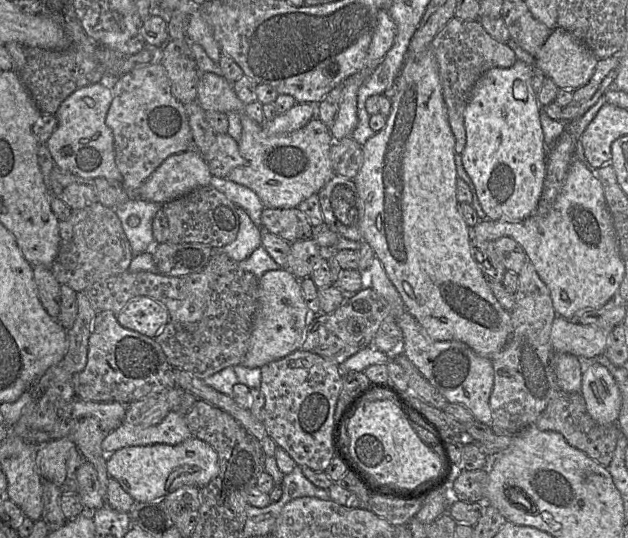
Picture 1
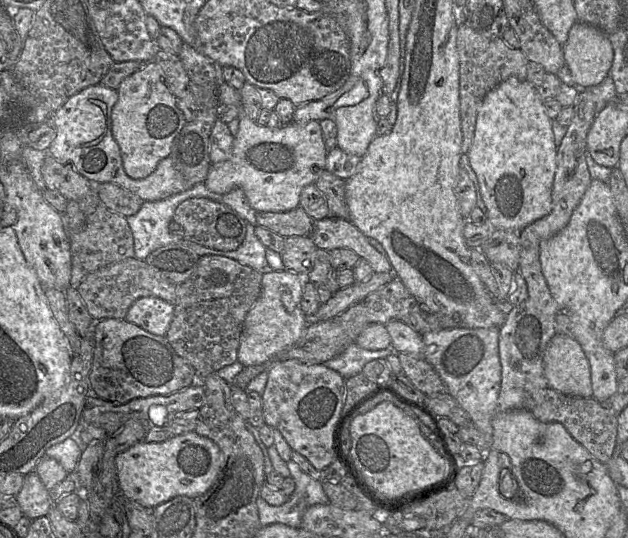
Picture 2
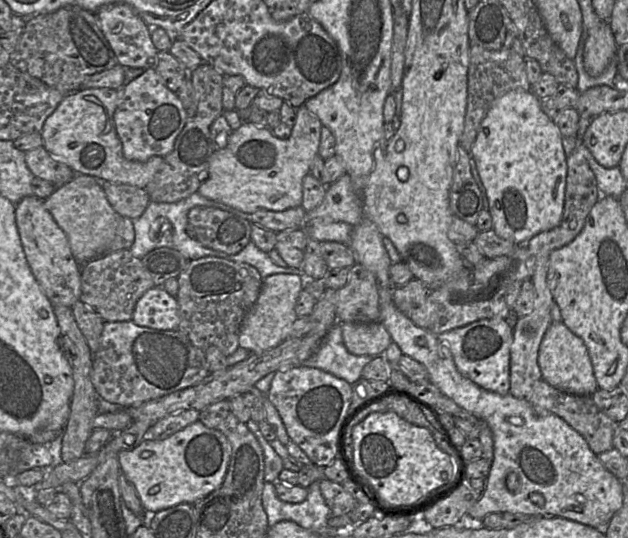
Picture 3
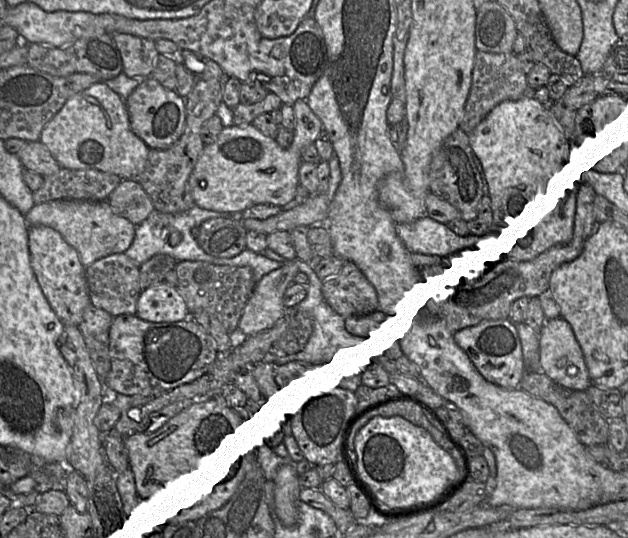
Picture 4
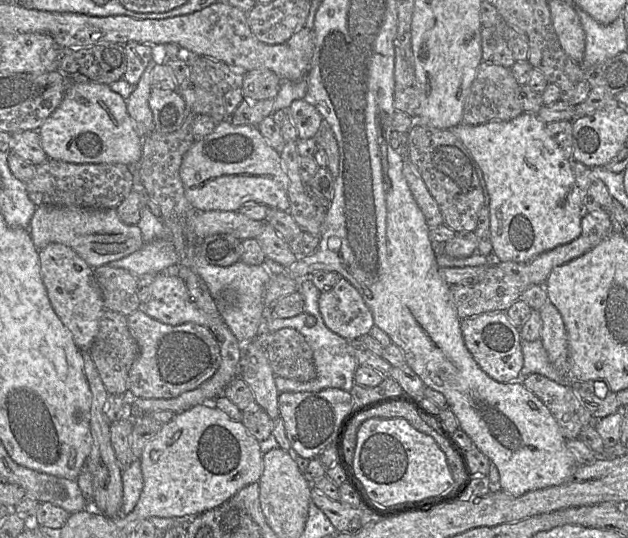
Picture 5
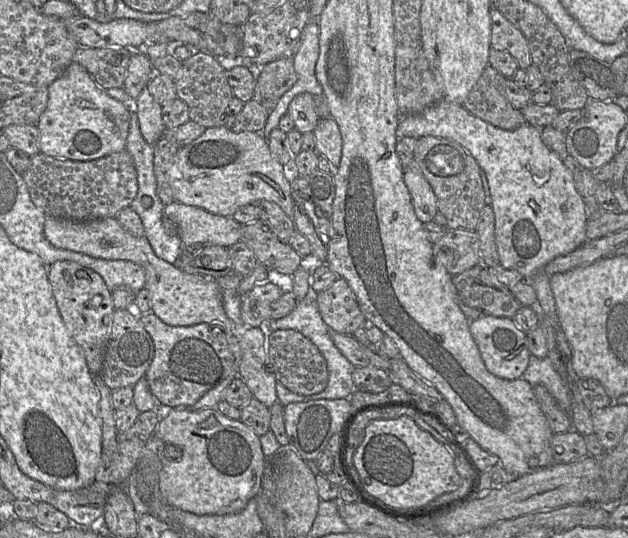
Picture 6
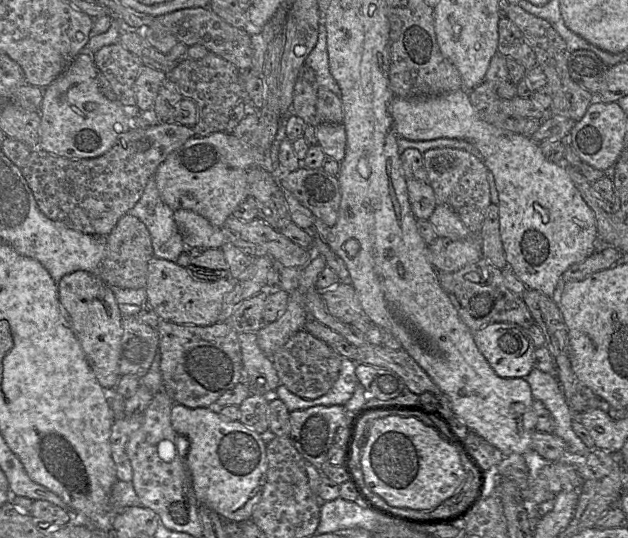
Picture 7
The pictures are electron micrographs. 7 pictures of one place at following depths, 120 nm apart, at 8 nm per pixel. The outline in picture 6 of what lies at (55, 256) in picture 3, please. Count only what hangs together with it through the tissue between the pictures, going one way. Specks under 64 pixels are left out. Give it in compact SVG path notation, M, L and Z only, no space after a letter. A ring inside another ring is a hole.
M57 261L47 267L47 277L61 318L84 355L93 375L101 374L115 311L110 290L101 276L73 261Z

